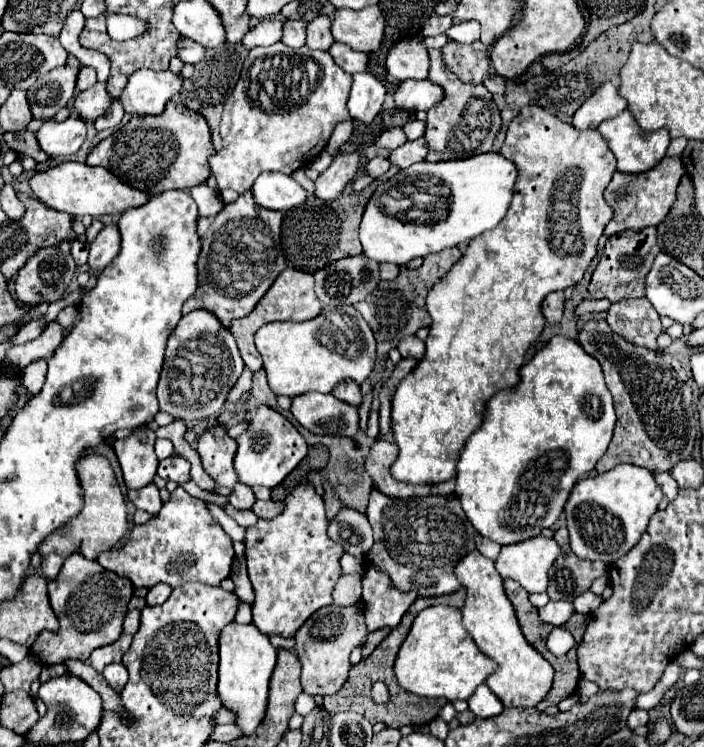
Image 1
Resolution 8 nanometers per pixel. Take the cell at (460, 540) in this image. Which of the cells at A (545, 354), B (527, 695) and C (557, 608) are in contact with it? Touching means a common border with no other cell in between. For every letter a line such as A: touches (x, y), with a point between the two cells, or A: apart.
A: touches (465, 513)
B: touches (457, 564)
C: apart

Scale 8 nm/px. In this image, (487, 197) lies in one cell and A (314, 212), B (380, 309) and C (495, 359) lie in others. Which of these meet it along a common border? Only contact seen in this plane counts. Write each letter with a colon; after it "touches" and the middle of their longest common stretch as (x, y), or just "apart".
A: touches (361, 220)
B: touches (440, 251)
C: touches (512, 193)

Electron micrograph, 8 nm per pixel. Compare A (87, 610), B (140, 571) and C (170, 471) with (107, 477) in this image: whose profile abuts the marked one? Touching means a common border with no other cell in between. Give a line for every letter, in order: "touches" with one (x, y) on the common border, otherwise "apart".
A: touches (69, 556)
B: touches (106, 550)
C: apart

